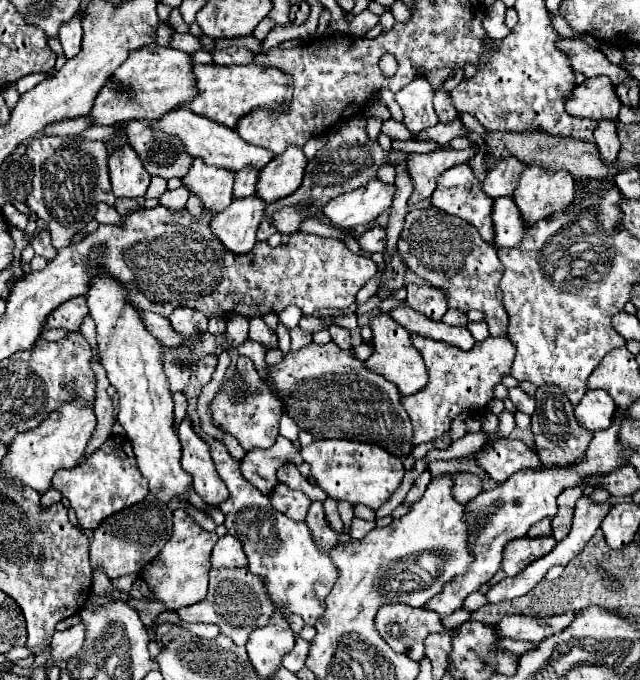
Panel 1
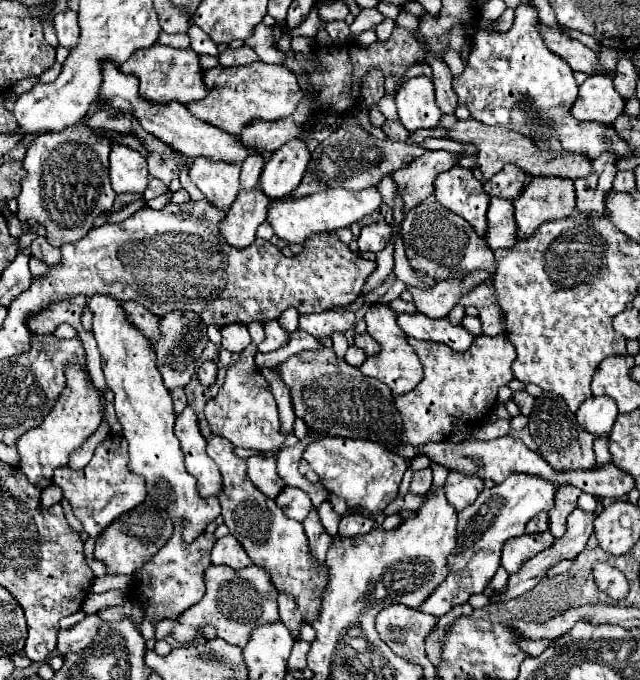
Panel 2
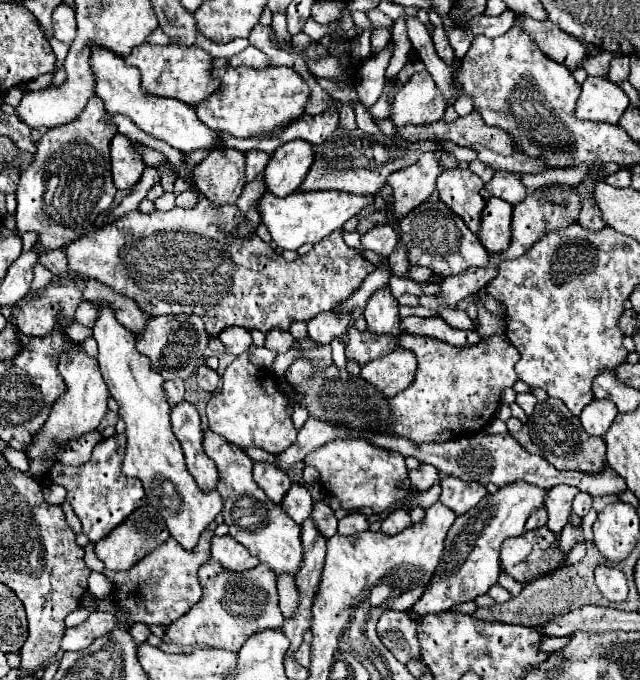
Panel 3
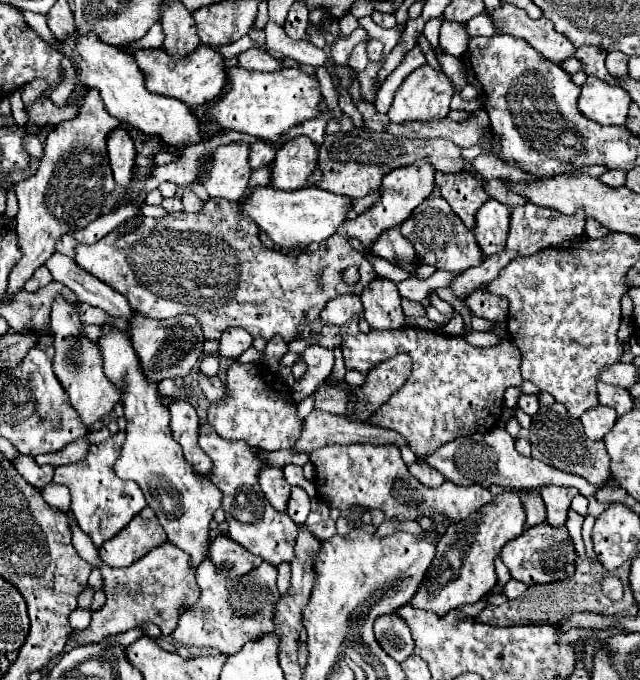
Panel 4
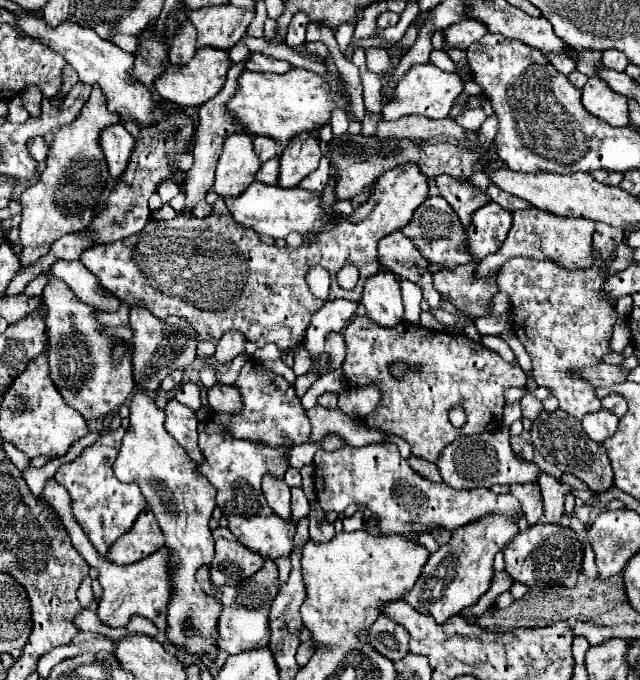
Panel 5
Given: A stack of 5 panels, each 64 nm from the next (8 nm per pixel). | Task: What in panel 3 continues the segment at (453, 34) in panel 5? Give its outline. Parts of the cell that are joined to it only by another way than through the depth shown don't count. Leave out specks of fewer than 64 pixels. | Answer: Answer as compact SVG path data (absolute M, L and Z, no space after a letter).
M506 10L502 12L500 16L496 18L490 18L490 16L474 16L470 20L470 30L472 34L484 34L484 36L500 36L500 34L506 34L510 30L514 22L514 12L512 10Z

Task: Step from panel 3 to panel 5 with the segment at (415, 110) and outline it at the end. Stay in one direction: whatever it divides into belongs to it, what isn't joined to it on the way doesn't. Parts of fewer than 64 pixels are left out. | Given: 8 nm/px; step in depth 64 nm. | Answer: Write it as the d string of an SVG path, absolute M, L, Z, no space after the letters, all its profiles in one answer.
M432 62L422 64L422 66L412 66L400 78L400 82L394 90L394 100L382 108L382 116L384 116L384 120L398 120L400 116L410 116L410 114L420 114L426 118L446 118L452 108L452 102L462 92L462 86L464 86L464 82L458 78L458 74L442 72Z

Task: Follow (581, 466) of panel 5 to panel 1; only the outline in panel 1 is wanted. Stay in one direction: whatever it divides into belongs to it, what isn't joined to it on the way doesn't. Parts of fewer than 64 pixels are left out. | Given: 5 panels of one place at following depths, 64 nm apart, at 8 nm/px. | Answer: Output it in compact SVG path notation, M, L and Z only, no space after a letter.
M544 384L536 390L536 412L532 414L532 434L536 442L536 454L544 466L568 466L584 458L586 446L592 440L592 432L580 426L574 418L574 406L554 384Z

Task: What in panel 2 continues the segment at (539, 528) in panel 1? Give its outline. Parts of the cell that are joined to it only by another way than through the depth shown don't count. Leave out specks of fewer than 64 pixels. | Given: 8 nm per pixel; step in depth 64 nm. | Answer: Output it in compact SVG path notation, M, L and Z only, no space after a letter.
M540 514L536 518L532 518L532 524L526 526L526 532L528 534L534 534L534 532L546 532L548 530L548 514Z

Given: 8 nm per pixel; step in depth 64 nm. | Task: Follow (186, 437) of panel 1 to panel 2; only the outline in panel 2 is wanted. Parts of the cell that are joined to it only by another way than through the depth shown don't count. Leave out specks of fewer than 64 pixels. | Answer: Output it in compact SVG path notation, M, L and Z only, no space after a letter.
M186 406L182 414L176 416L174 432L180 440L182 452L186 456L186 470L198 480L198 492L200 496L218 496L222 488L220 472L212 458L208 458L206 452L206 440L202 438L198 430L196 412Z

